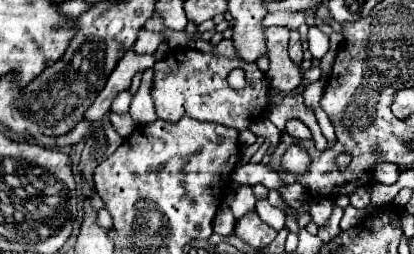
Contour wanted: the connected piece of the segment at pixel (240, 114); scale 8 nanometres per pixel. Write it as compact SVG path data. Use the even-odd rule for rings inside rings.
M174 48L164 60L154 64L154 84L150 94L160 120L178 122L180 118L188 116L202 122L230 126L238 132L248 130L248 126L270 108L270 80L254 62L204 54L190 48ZM234 68L242 68L246 72L246 88L240 92L232 90L226 82L228 72Z

